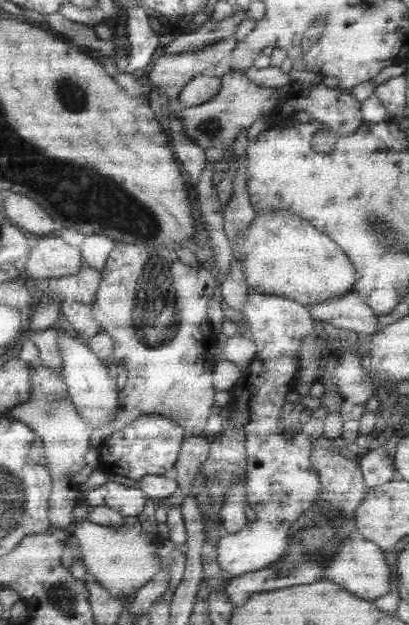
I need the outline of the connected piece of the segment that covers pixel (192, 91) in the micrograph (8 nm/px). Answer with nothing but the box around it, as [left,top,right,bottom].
[178,73,221,107]

